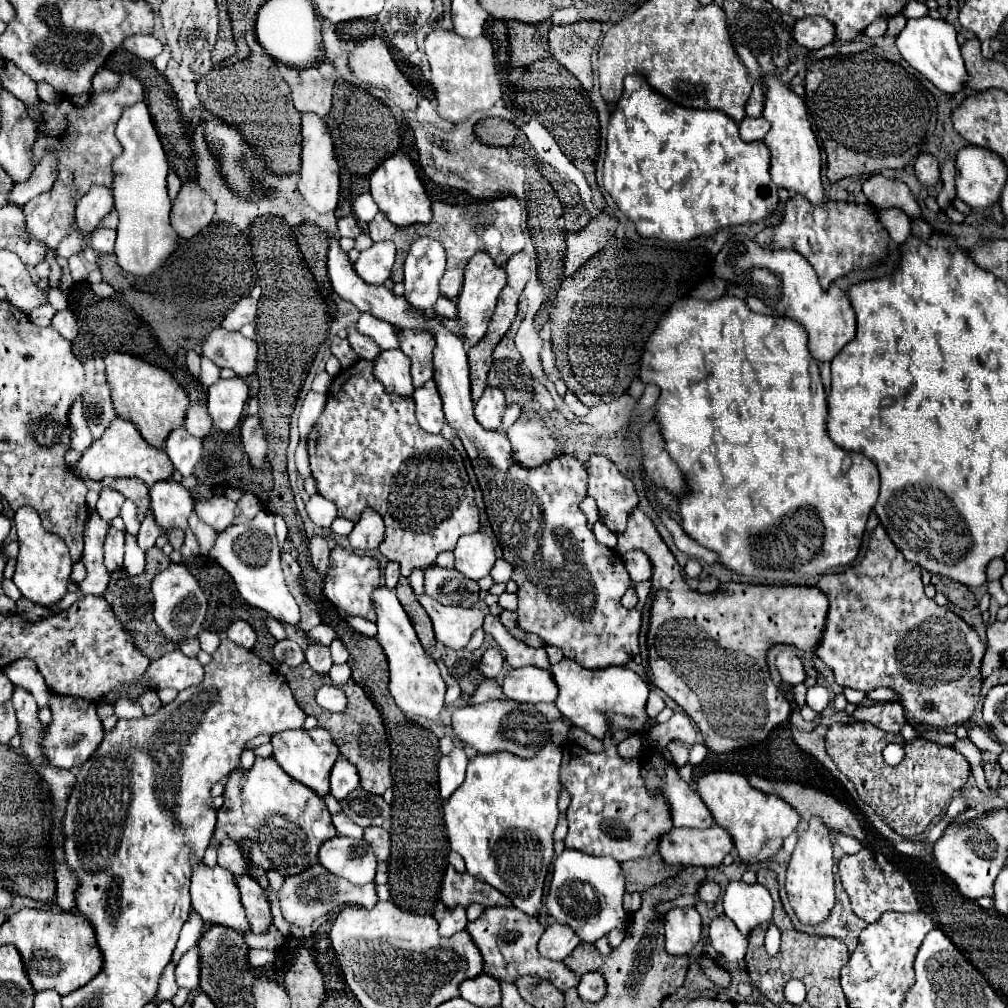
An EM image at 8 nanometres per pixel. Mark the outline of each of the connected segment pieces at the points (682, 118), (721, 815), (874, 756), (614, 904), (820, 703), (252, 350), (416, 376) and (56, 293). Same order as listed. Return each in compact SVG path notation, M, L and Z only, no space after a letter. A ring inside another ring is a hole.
M629 75L625 77L625 89L621 99L615 103L613 111L611 111L611 121L609 121L609 133L607 133L607 155L605 155L605 173L603 173L603 185L607 189L607 193L615 199L615 203L619 205L619 209L637 225L637 231L641 237L655 237L661 241L675 241L675 243L685 243L691 241L699 235L711 233L715 229L723 229L729 225L747 225L747 223L759 223L761 219L765 219L767 211L777 209L779 205L779 197L777 197L777 185L771 181L769 177L769 149L763 141L743 141L739 137L739 127L737 123L723 111L715 111L715 109L689 109L677 103L671 103L671 99L663 97L657 91L651 91L651 87L647 87L647 81L643 77L635 77Z
M707 773L697 781L697 793L709 807L715 823L731 833L741 861L749 865L773 857L781 849L783 839L797 829L801 819L799 813L787 805L787 801L779 801L779 797L761 793L759 789L751 787L741 773Z
M871 723L831 725L825 737L825 747L837 769L855 785L859 797L871 805L895 833L905 837L925 833L931 821L951 803L953 793L965 785L969 775L969 761L953 747L939 745L923 737L905 741L901 735L883 733ZM889 743L901 743L907 747L903 761L895 767L887 765L881 755L883 747Z
M565 849L555 859L553 881L545 907L557 923L569 925L581 937L581 941L595 943L611 929L625 923L627 913L623 911L623 893L625 875L619 861L615 861L613 857L591 857L575 849Z
M813 685L813 687L809 687L809 691L807 691L807 705L809 705L815 713L823 713L827 707L833 705L833 699L831 699L829 689L823 687L823 685Z
M215 329L203 343L203 355L207 355L217 367L229 367L233 369L239 377L249 377L257 371L257 343L253 339L243 337L239 331L231 333L227 329Z
M397 329L399 349L411 359L413 385L421 387L433 377L435 333L429 329Z
M49 285L49 295L47 295L47 299L49 299L49 305L51 305L53 309L57 309L57 311L61 311L61 309L67 307L67 299L61 295L61 291L59 291L57 287L51 287L51 285Z

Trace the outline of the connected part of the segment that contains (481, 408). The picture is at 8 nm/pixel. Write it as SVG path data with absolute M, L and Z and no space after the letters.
M487 387L481 399L475 403L475 419L485 429L497 429L501 425L501 417L507 409L507 399L503 389Z

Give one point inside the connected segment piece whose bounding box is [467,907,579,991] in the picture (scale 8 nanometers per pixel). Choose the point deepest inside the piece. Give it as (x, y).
(507, 939)

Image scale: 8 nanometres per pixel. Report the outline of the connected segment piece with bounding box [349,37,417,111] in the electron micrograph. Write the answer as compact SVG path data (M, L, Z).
M369 37L357 45L349 55L349 69L359 81L383 89L403 111L417 109L417 89L397 69L383 39Z

